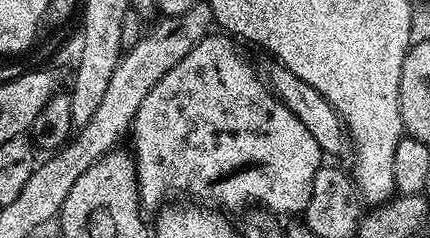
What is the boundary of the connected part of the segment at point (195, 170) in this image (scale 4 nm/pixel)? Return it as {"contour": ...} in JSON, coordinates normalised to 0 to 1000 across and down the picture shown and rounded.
{"contour":[[[484,143],[456,193],[447,193],[447,210],[437,210],[437,227],[428,227],[428,244],[419,244],[419,261],[409,261],[409,277],[400,277],[400,294],[391,294],[391,311],[381,311],[381,328],[372,328],[372,345],[363,345],[363,361],[353,361],[344,412],[335,412],[335,429],[326,429],[326,462],[316,462],[316,496],[302,525],[300,567],[312,571],[307,651],[321,718],[321,836],[330,845],[333,878],[374,878],[388,853],[386,819],[393,807],[435,807],[442,819],[435,828],[458,832],[470,849],[495,849],[509,878],[535,899],[544,899],[551,874],[570,878],[572,840],[584,840],[579,849],[584,861],[607,866],[619,887],[640,899],[709,895],[716,832],[726,832],[726,748],[735,748],[735,714],[751,702],[753,643],[744,630],[735,580],[726,580],[716,529],[707,529],[707,513],[698,513],[698,496],[688,496],[688,479],[679,479],[674,450],[658,437],[628,382],[621,340],[612,324],[607,336],[598,294],[563,239],[560,210],[551,202],[556,189],[533,147],[498,147]]]}

